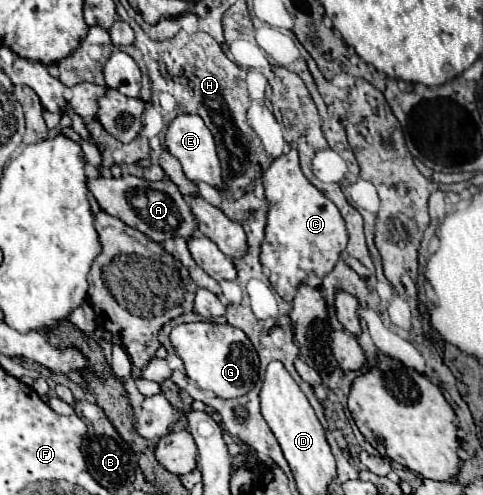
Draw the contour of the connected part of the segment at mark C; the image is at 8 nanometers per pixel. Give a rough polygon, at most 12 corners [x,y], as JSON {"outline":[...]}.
{"outline":[[295,150],[271,162],[261,264],[291,302],[347,244]]}

